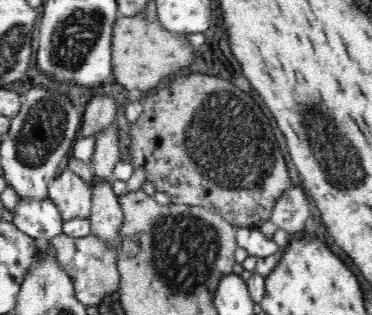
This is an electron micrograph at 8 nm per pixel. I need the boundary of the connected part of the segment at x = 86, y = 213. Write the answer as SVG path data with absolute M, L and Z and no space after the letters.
M66 169L49 183L49 200L58 208L64 222L89 219L92 209L92 188L78 175Z

